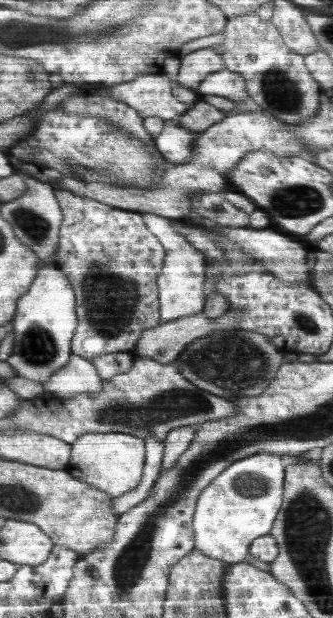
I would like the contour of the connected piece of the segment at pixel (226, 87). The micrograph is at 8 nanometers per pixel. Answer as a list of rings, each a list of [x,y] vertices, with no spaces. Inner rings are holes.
[[[223,68],[220,72],[210,75],[196,92],[199,96],[221,96],[237,104],[245,103],[250,98],[244,78],[229,71],[228,68]]]

